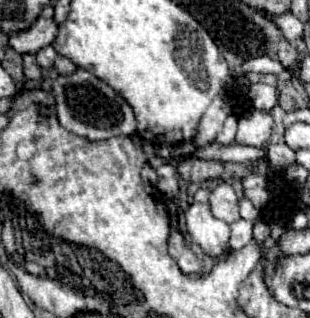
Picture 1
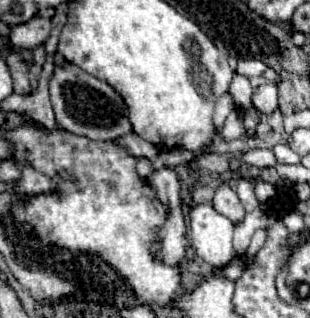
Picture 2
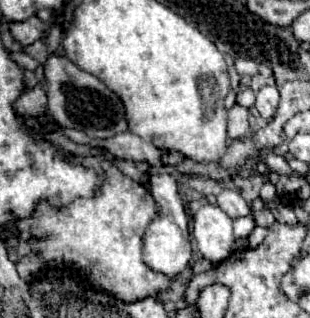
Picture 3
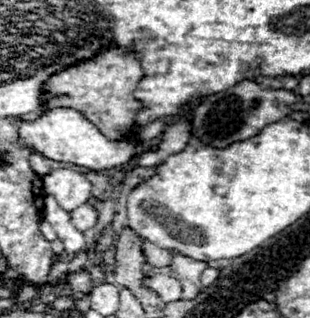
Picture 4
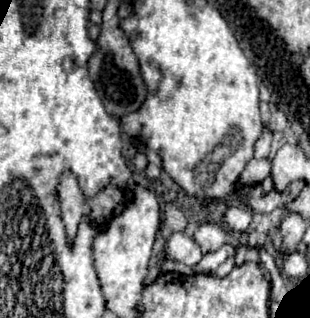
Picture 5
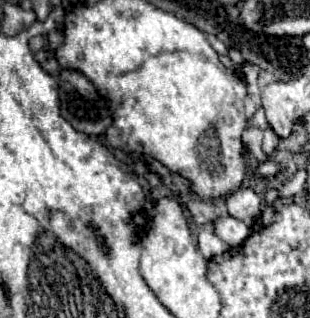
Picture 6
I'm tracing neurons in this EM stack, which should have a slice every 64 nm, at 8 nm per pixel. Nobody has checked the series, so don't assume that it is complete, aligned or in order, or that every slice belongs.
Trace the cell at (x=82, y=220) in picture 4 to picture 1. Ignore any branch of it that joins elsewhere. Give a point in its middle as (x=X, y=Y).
(x=225, y=205)

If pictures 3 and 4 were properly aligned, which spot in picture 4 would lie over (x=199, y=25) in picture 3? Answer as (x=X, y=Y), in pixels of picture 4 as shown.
(x=263, y=250)

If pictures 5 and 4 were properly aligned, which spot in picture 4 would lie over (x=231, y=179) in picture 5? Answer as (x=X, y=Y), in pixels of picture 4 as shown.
(x=142, y=237)

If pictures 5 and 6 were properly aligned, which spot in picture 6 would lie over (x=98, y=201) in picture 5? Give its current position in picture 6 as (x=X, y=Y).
(x=123, y=222)

